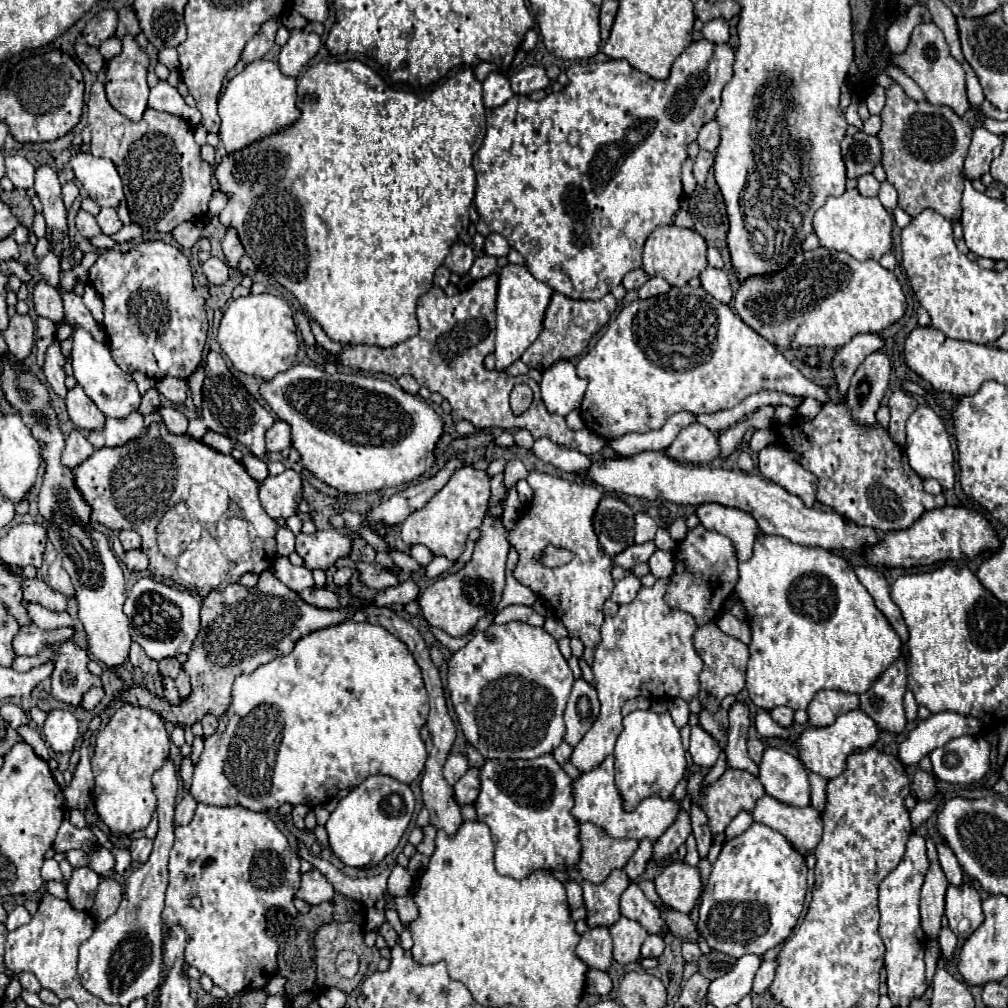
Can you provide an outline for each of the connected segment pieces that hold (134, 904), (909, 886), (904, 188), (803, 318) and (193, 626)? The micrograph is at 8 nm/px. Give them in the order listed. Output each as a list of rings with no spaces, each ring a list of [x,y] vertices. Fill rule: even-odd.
[[[172,758],[152,774],[154,794],[158,800],[158,834],[150,858],[134,870],[124,882],[124,898],[114,916],[100,922],[94,934],[82,942],[78,956],[78,976],[82,986],[106,1004],[128,1006],[136,998],[144,998],[160,986],[162,980],[162,908],[168,886],[168,854],[174,844],[174,810],[178,794],[178,768]]]
[[[912,834],[906,844],[906,854],[902,862],[878,886],[878,910],[882,916],[878,931],[886,946],[884,966],[888,972],[888,996],[894,1002],[894,1006],[910,1004],[912,998],[922,996],[928,987],[924,962],[928,939],[924,930],[920,928],[920,914],[918,914],[920,886],[924,882],[928,868],[930,868],[930,860],[926,856],[924,838]]]
[[[898,84],[886,88],[886,106],[880,118],[882,118],[882,128],[878,132],[878,138],[882,142],[882,166],[886,170],[886,180],[898,192],[898,208],[902,208],[912,218],[916,218],[922,210],[932,208],[940,212],[950,224],[960,222],[960,210],[962,210],[960,200],[964,190],[964,178],[960,176],[960,172],[964,156],[970,146],[972,126],[948,106],[932,106],[928,102],[918,102],[908,98]]]
[[[816,248],[810,252],[796,254],[784,270],[774,274],[750,276],[740,282],[734,292],[734,310],[736,314],[760,336],[770,340],[782,350],[794,348],[840,348],[850,338],[862,332],[880,332],[900,320],[906,310],[906,298],[896,276],[890,270],[884,270],[876,260],[858,262],[848,256],[848,252],[832,252],[828,248]]]
[[[140,578],[132,586],[124,604],[124,614],[130,618],[132,640],[138,642],[152,660],[188,654],[200,630],[200,602],[188,590],[166,586],[152,578]]]

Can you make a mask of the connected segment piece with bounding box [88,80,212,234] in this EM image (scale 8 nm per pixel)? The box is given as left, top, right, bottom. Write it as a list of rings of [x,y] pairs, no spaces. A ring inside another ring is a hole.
[[[96,80],[88,100],[88,128],[92,130],[90,152],[94,156],[110,158],[124,182],[124,200],[132,218],[132,224],[138,224],[146,232],[172,232],[180,222],[198,220],[208,212],[208,202],[212,196],[210,186],[210,164],[202,160],[200,146],[194,142],[192,126],[178,116],[156,112],[154,108],[146,108],[144,118],[140,122],[132,122],[120,112],[116,112],[104,94],[104,82]]]

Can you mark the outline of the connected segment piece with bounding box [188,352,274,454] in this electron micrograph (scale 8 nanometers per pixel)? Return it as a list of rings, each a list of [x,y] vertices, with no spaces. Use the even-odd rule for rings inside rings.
[[[208,352],[206,356],[206,380],[202,386],[204,402],[202,416],[198,420],[190,420],[188,434],[200,440],[208,430],[224,434],[240,444],[244,444],[252,454],[264,454],[264,432],[274,424],[274,416],[256,402],[256,398],[232,376],[224,358],[218,352]]]

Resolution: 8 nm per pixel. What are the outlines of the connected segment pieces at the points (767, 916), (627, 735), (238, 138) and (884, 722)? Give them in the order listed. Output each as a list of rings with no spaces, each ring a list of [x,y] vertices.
[[[754,822],[744,834],[726,840],[718,860],[712,864],[712,872],[700,902],[698,930],[702,932],[708,946],[716,952],[740,958],[744,954],[762,956],[766,950],[782,944],[790,936],[804,908],[804,898],[808,890],[806,872],[808,868],[804,856],[794,850],[794,846],[786,836],[764,824]]]
[[[636,710],[624,716],[622,732],[616,742],[616,788],[622,796],[626,812],[632,812],[644,798],[660,796],[668,800],[680,784],[686,768],[686,752],[680,740],[680,730],[672,722],[670,712],[656,714],[652,710]]]
[[[254,60],[226,84],[224,96],[218,102],[218,114],[222,120],[220,140],[224,148],[228,152],[240,150],[298,120],[300,110],[296,106],[296,78],[284,76],[280,66],[272,60]]]
[[[900,656],[868,692],[860,694],[860,710],[872,716],[880,730],[902,732],[906,726],[906,716],[902,708],[906,684],[908,670],[904,658]]]

